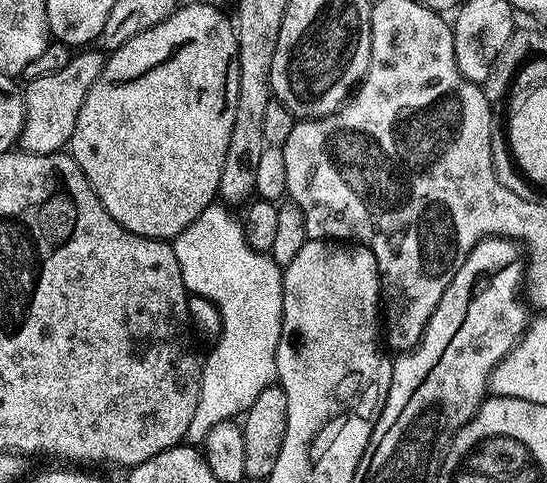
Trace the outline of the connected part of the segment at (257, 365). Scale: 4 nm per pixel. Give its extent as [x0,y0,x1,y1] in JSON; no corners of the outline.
[172,203,282,443]

